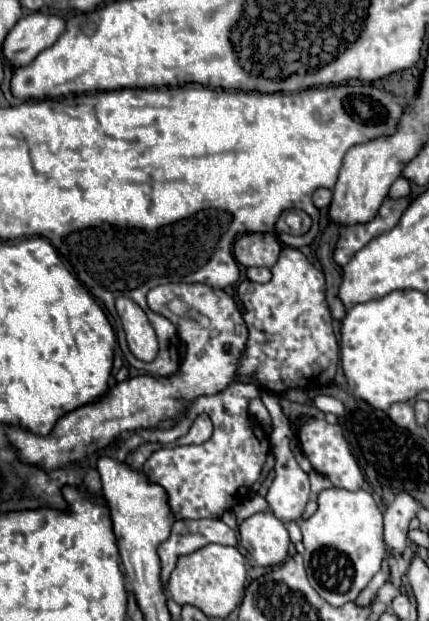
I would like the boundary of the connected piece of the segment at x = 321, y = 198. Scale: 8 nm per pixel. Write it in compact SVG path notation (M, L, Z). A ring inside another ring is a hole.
M318 188L318 190L314 192L314 206L316 206L316 208L326 208L326 206L330 204L330 200L332 200L332 192L330 192L330 190Z

